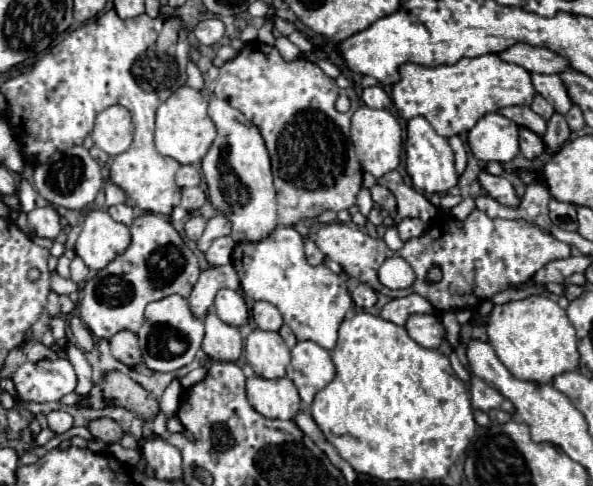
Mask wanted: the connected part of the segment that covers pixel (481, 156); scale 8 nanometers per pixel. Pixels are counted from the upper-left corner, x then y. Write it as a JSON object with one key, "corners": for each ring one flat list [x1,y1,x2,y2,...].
{"corners":[[485,114,467,134,473,156,481,162,509,162,519,152,519,128,501,114]]}

